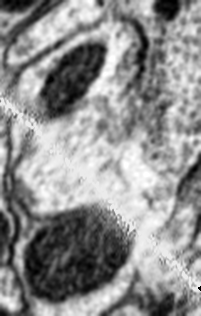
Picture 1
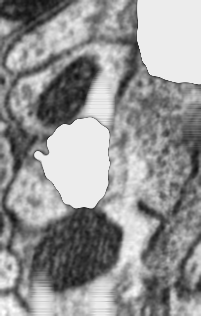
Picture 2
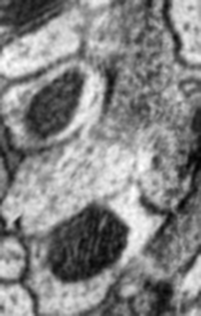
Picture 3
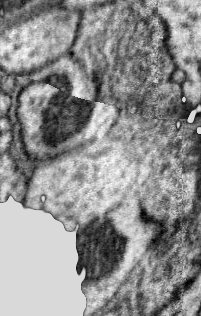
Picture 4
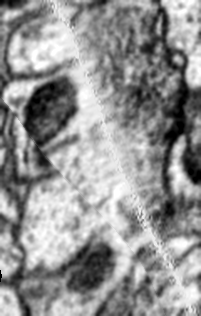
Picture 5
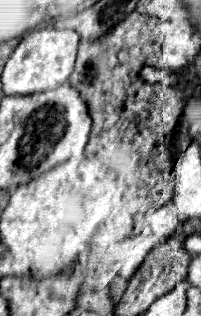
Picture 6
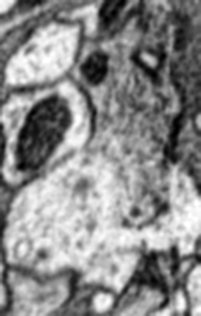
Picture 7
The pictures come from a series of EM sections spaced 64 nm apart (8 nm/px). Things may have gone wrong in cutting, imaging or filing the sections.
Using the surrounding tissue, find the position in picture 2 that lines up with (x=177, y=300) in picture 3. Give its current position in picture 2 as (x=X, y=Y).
(x=169, y=305)

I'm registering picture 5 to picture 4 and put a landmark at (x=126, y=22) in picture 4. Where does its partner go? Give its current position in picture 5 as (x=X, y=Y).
(x=129, y=11)

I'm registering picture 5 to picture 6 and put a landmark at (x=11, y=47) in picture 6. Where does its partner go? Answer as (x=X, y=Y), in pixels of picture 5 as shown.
(x=14, y=33)

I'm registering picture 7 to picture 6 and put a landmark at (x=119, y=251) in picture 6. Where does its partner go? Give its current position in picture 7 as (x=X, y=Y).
(x=126, y=240)

